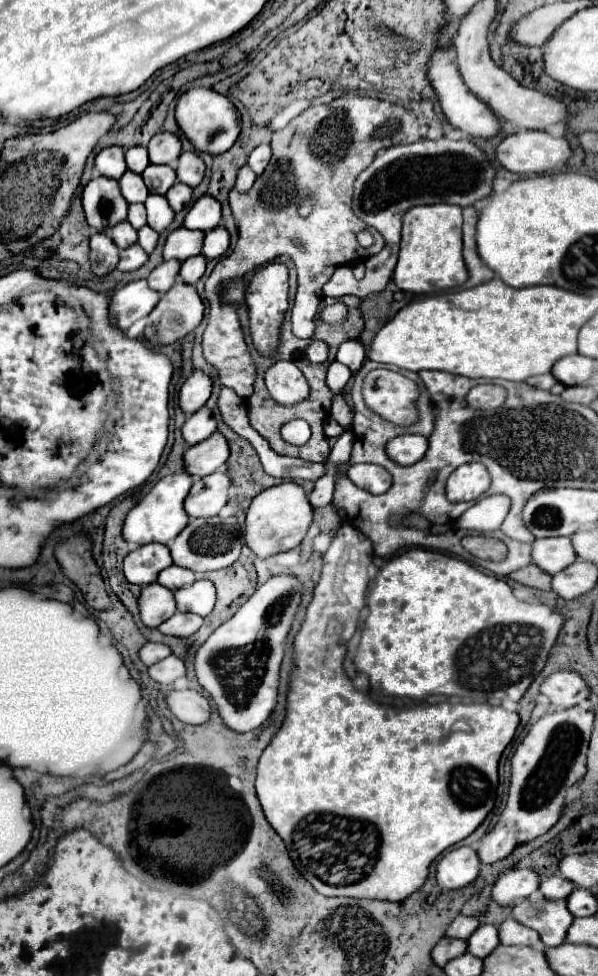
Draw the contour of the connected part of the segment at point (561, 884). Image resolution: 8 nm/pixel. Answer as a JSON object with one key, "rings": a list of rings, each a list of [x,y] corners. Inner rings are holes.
{"rings":[[[549,876],[541,882],[541,894],[545,898],[551,898],[551,900],[565,900],[571,892],[573,892],[573,884],[567,882],[567,878],[563,876]]]}

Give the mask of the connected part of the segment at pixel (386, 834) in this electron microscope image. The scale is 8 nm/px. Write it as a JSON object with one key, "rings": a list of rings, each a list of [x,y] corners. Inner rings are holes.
{"rings":[[[343,524],[337,530],[329,550],[323,554],[321,580],[315,586],[313,598],[307,606],[307,618],[293,640],[293,668],[289,674],[287,714],[279,732],[273,736],[259,758],[255,788],[265,816],[275,832],[283,838],[295,868],[313,884],[315,890],[319,890],[319,894],[399,902],[423,886],[427,880],[429,864],[445,848],[467,838],[491,812],[495,804],[499,758],[515,736],[519,714],[491,704],[439,702],[435,706],[383,706],[353,686],[343,670],[343,658],[347,654],[347,640],[351,640],[355,634],[359,612],[365,606],[365,592],[369,586],[367,566],[371,556],[371,540],[349,524]],[[331,616],[341,620],[341,636],[325,636],[323,628]],[[469,726],[473,728],[471,754],[469,740],[465,740],[465,750],[461,750],[461,746],[459,750],[455,746],[455,752],[447,750],[447,744],[451,742],[441,742],[441,738],[459,730],[469,732]],[[371,844],[379,844],[377,862],[363,878],[359,878],[359,868],[363,868],[371,856],[365,852],[365,848],[369,850]]]}

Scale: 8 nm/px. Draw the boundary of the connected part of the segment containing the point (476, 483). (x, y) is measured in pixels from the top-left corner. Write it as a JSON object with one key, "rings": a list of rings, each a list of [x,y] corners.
{"rings":[[[479,462],[463,464],[449,476],[449,502],[477,500],[489,486],[487,468]]]}

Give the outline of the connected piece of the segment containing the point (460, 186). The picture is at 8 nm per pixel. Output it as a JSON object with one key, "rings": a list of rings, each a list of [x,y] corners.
{"rings":[[[439,138],[439,140],[419,140],[415,144],[405,144],[405,146],[391,146],[385,152],[381,150],[373,164],[359,174],[355,180],[355,196],[353,196],[353,212],[369,226],[381,232],[385,238],[385,248],[365,260],[365,278],[355,280],[351,268],[337,268],[331,276],[331,280],[323,286],[325,296],[341,296],[341,294],[355,294],[359,298],[371,294],[371,292],[381,292],[385,290],[387,282],[391,280],[395,266],[397,266],[397,256],[399,256],[399,244],[401,244],[401,220],[403,214],[419,204],[439,204],[441,200],[445,204],[455,204],[455,206],[471,206],[481,198],[487,198],[493,190],[493,180],[495,180],[495,166],[489,160],[489,156],[475,146],[471,140],[449,140],[449,138]]]}

